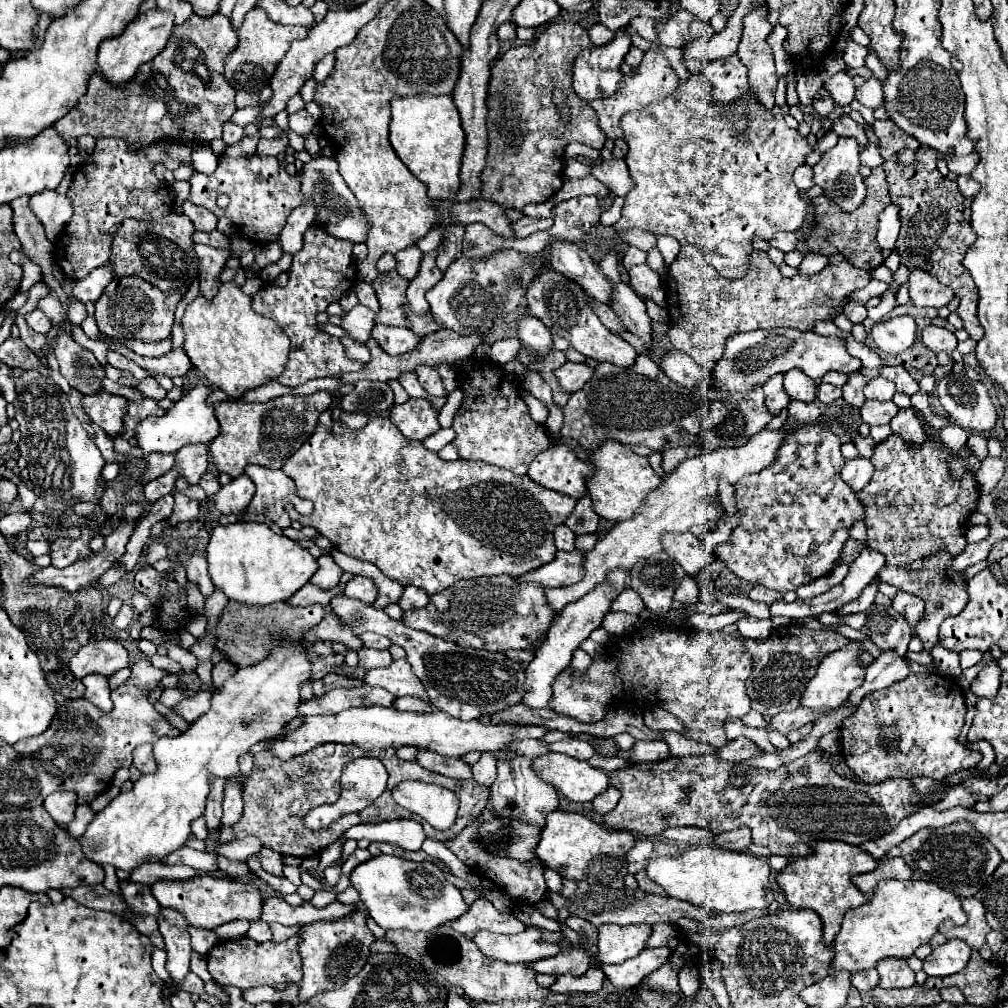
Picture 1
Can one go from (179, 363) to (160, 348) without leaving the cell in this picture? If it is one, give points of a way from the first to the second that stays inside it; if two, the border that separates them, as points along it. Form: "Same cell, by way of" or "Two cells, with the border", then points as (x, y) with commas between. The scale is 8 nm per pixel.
Two cells, with the border (114, 342), (122, 343), (135, 353), (144, 357), (161, 357), (172, 351)

